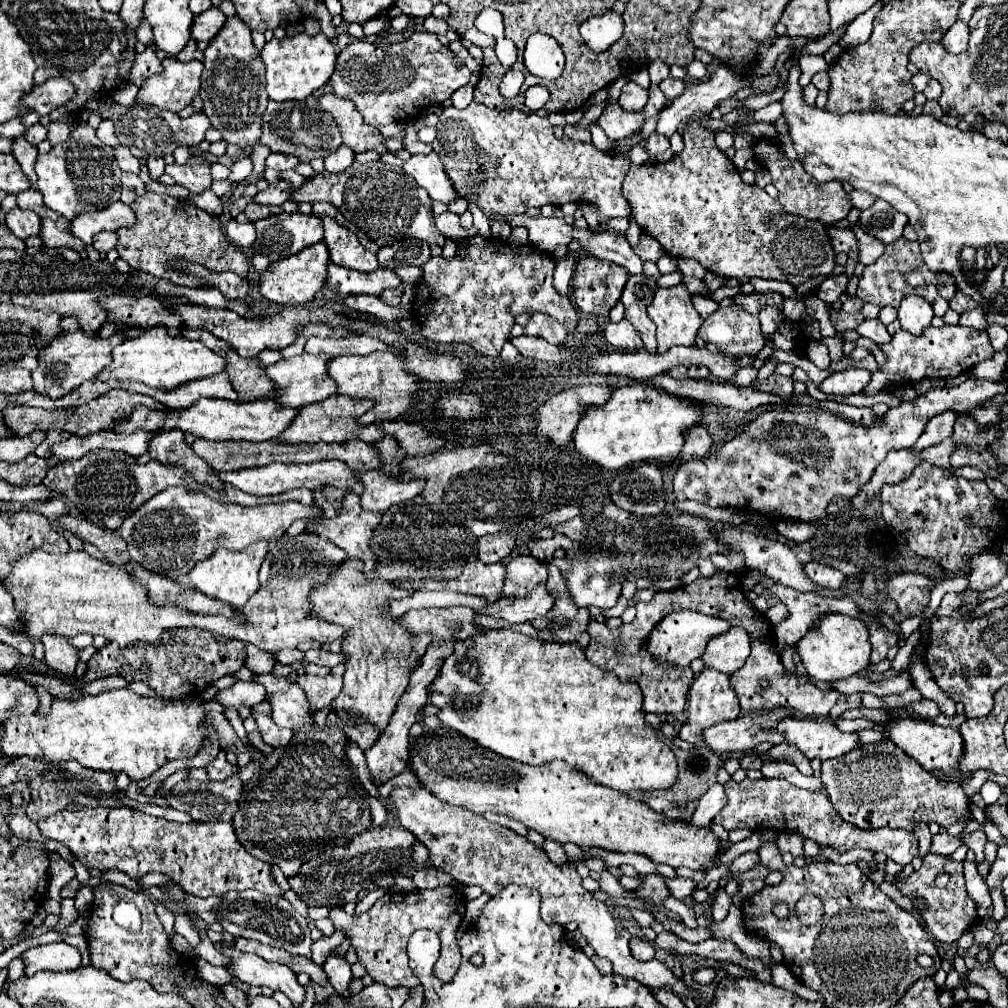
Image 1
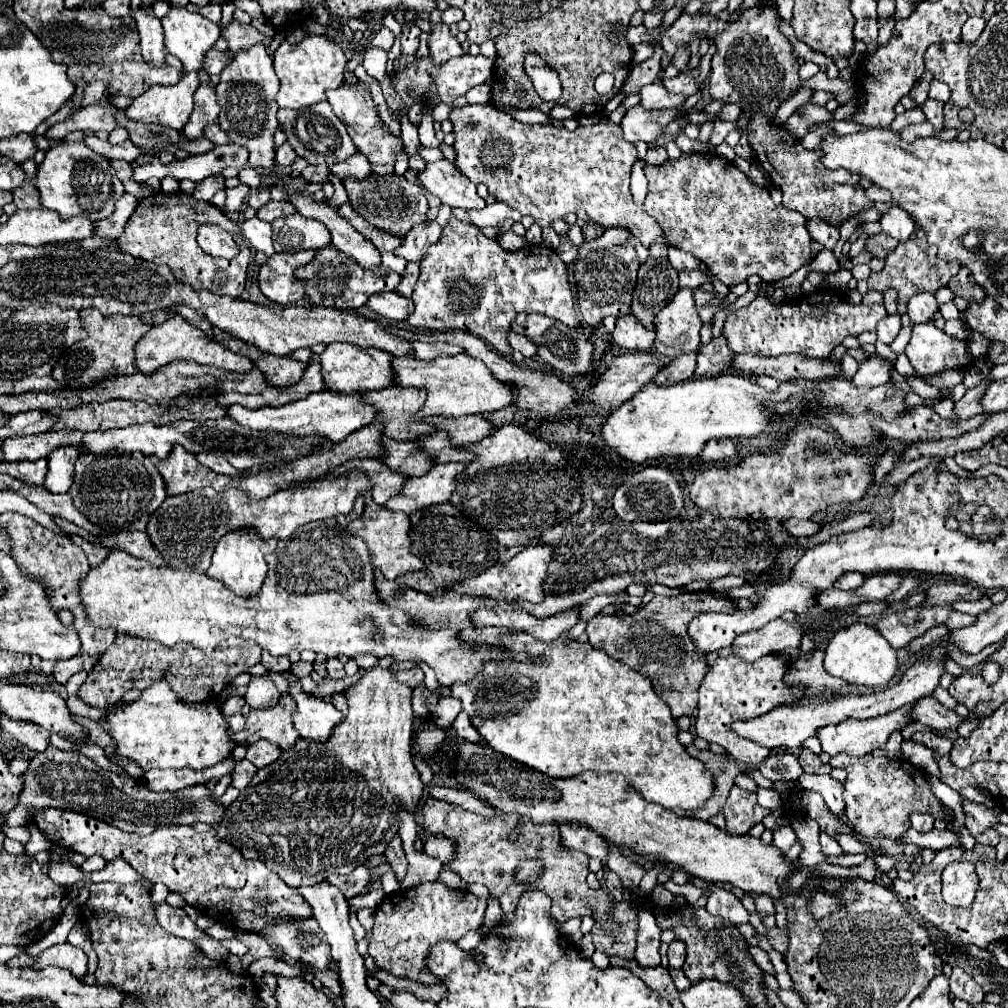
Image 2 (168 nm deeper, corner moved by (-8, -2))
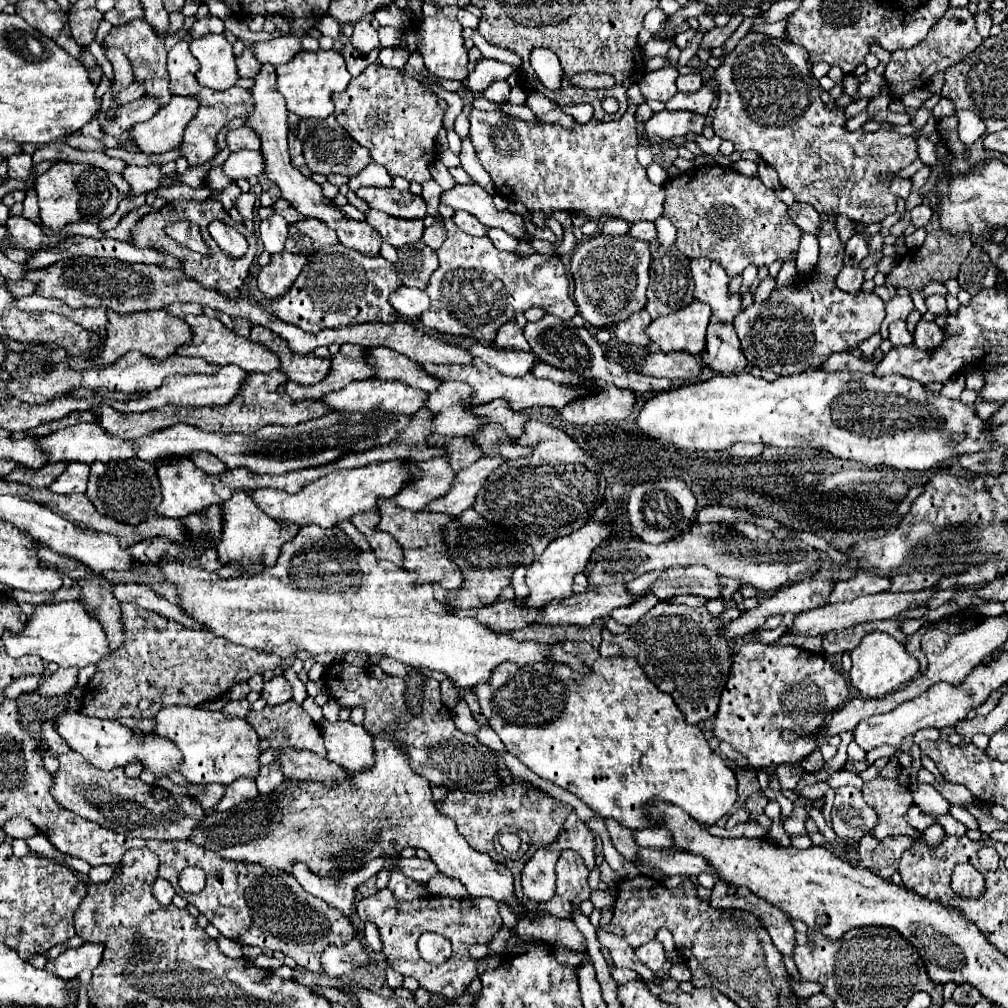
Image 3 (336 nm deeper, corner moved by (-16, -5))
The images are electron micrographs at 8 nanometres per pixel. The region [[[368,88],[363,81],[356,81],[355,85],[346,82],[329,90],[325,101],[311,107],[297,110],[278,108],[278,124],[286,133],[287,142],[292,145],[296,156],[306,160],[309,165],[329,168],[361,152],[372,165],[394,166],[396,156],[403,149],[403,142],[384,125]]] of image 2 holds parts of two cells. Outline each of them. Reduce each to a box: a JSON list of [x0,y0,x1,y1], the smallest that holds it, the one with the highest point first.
[[326,81,403,166],[278,100,358,167]]

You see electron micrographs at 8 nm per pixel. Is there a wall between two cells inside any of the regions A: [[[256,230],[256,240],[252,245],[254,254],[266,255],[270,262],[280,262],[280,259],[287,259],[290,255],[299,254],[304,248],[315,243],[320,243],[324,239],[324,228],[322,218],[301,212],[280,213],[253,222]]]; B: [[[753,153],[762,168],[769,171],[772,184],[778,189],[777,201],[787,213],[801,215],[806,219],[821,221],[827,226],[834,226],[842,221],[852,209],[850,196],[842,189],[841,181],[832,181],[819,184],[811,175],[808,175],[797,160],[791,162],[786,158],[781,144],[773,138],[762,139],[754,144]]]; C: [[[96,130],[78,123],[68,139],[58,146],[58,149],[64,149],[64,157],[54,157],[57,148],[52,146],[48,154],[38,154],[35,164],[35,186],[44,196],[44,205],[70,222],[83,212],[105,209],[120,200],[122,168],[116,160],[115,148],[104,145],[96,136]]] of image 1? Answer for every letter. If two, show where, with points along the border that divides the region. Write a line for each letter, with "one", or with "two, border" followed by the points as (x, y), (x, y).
A: one
B: one
C: one

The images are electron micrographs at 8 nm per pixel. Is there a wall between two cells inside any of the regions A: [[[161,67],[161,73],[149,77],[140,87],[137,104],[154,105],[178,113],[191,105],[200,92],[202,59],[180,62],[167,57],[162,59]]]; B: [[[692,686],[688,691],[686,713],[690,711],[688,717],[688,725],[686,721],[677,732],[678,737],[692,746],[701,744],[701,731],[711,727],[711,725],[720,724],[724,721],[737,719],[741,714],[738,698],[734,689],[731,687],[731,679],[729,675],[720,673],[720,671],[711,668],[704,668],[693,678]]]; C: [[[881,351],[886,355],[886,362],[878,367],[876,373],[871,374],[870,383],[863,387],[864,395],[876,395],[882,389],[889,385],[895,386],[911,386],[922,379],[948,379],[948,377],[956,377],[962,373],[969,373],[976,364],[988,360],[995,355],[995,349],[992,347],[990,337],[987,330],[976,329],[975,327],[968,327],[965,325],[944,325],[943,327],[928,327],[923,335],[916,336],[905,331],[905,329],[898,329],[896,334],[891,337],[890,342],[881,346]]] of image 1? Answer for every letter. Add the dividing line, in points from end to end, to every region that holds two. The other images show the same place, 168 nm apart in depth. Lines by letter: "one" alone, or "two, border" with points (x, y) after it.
A: one
B: one
C: one

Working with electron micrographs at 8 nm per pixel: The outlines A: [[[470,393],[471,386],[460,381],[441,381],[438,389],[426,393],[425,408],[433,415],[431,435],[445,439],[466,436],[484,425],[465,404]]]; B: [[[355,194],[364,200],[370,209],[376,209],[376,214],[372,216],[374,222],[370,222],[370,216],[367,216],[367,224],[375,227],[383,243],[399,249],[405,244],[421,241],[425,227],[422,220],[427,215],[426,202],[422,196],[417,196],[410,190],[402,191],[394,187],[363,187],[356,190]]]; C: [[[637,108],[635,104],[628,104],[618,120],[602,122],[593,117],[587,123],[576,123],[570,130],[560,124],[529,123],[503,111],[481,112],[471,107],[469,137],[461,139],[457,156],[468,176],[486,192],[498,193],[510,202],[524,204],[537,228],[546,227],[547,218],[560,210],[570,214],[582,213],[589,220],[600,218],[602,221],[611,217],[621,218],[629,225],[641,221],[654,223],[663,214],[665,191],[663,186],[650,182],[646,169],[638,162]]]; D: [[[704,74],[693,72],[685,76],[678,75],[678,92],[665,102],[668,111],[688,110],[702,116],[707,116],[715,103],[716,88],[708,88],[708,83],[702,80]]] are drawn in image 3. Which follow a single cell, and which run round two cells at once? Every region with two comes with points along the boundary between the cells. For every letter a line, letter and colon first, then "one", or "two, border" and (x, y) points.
A: one
B: two, border (376, 210), (395, 217), (421, 220)
C: two, border (469, 137), (476, 157), (489, 176), (496, 192)
D: two, border (705, 83), (696, 91), (678, 91)

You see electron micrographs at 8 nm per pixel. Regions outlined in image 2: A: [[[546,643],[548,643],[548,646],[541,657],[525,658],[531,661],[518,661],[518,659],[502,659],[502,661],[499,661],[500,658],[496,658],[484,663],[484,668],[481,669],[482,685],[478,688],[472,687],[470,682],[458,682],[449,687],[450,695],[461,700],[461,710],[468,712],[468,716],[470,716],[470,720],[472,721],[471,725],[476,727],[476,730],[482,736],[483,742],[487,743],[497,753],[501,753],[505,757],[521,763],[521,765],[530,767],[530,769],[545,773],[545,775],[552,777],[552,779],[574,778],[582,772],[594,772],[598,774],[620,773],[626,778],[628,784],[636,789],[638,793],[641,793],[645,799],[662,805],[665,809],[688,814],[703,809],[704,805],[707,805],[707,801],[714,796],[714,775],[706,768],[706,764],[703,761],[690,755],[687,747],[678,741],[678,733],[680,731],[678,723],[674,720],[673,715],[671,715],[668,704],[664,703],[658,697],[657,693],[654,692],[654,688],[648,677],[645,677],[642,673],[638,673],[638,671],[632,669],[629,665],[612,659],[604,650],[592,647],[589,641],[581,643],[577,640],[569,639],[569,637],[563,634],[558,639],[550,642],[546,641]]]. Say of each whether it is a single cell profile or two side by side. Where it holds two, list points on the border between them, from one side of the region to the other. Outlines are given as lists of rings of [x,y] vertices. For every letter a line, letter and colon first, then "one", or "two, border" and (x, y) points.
A: one

